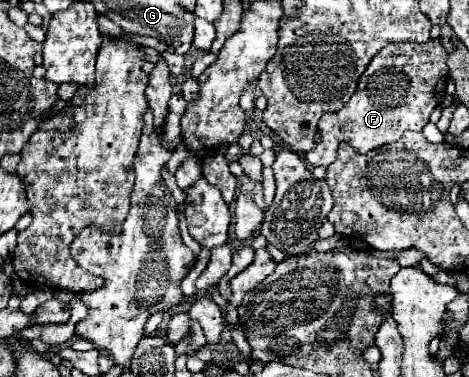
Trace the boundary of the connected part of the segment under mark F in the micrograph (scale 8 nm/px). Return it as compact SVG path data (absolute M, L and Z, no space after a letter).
M439 40L425 44L387 44L383 52L371 60L367 72L363 72L349 104L319 120L321 142L305 154L305 160L313 166L327 168L337 160L341 142L349 142L359 154L367 154L399 140L407 130L423 130L433 108L445 98L447 74L447 52Z

